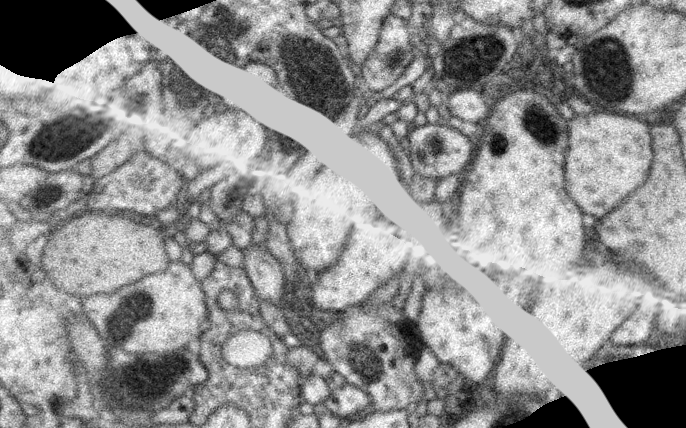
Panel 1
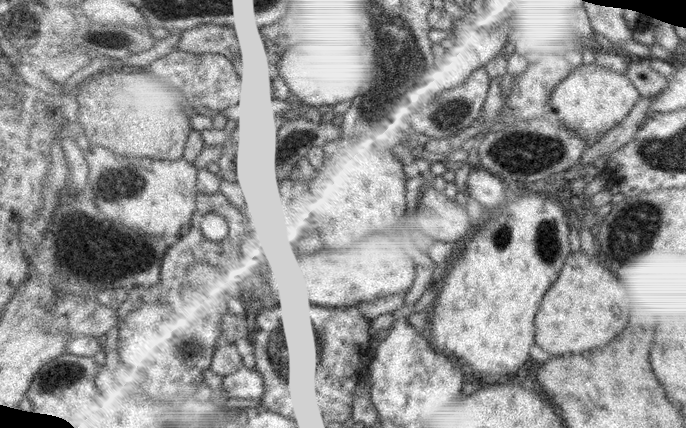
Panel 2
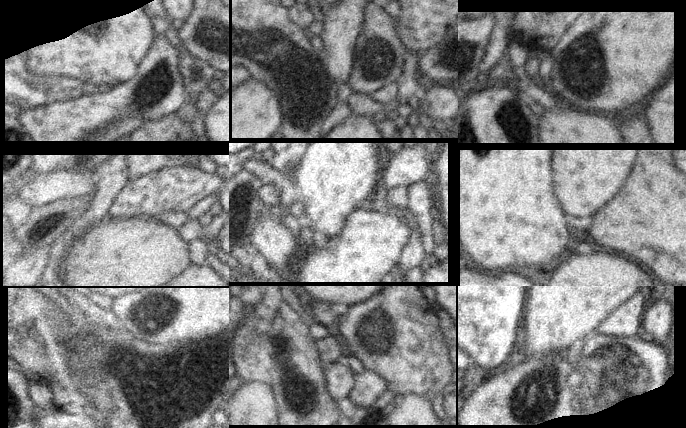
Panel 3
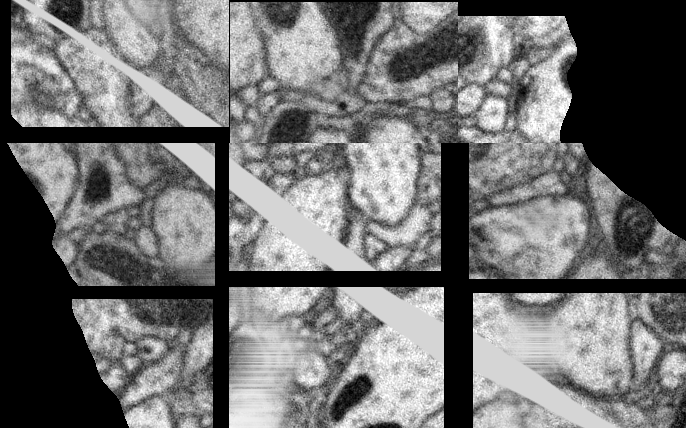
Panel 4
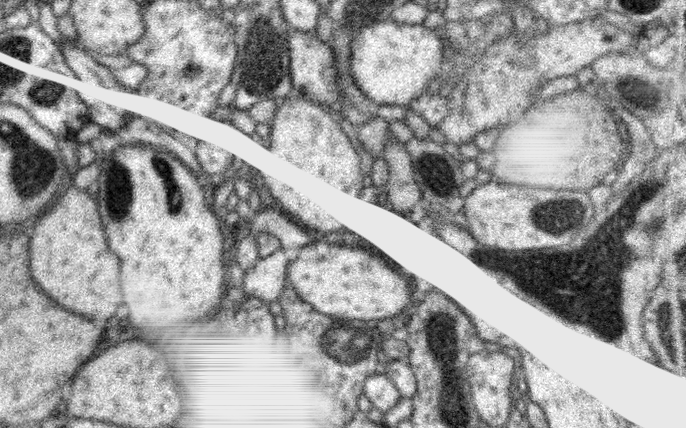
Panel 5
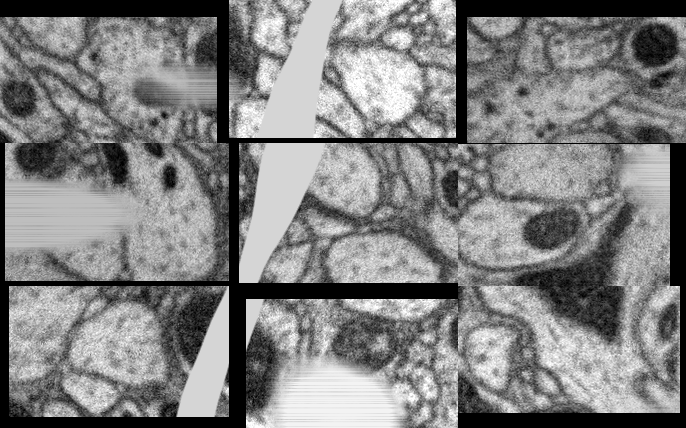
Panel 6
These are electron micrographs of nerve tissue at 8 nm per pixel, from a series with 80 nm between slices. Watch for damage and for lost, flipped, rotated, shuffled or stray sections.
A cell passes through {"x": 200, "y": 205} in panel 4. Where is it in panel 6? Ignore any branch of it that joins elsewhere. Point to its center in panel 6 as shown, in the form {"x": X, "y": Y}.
{"x": 384, "y": 86}

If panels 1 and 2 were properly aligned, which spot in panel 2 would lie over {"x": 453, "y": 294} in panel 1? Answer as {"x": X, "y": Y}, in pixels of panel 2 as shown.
{"x": 414, "y": 349}

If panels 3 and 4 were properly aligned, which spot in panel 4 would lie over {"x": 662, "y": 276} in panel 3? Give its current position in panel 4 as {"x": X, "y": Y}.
{"x": 626, "y": 401}

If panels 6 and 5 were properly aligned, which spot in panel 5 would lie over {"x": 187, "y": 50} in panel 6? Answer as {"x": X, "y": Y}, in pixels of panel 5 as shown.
{"x": 233, "y": 25}

